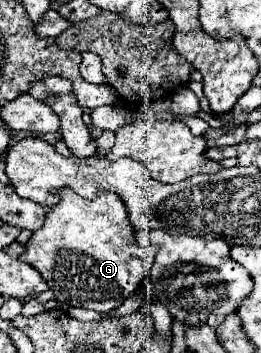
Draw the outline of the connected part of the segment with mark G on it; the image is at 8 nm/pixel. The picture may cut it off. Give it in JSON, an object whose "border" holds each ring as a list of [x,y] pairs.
{"border":[[[60,191],[60,203],[52,207],[46,215],[46,223],[42,229],[32,233],[32,239],[26,245],[26,251],[20,255],[20,261],[32,265],[42,273],[48,287],[54,291],[58,301],[64,301],[72,307],[92,309],[98,313],[112,311],[122,305],[126,297],[130,297],[142,281],[148,279],[148,273],[156,261],[158,247],[154,243],[142,243],[134,225],[128,219],[128,209],[120,197],[112,191],[100,191],[96,199],[88,201],[76,193]]]}

